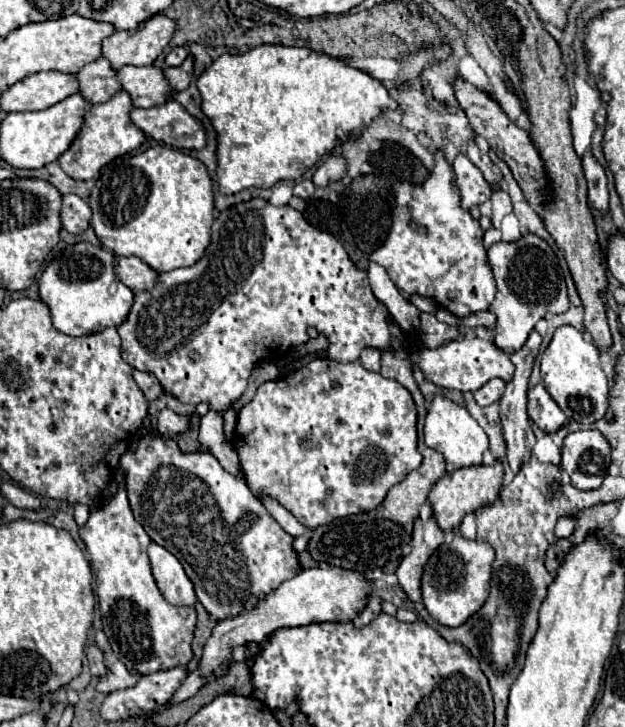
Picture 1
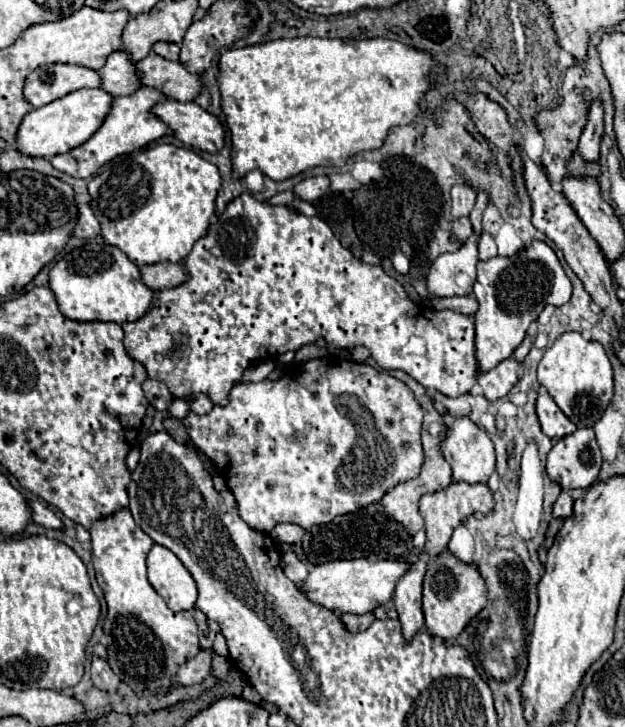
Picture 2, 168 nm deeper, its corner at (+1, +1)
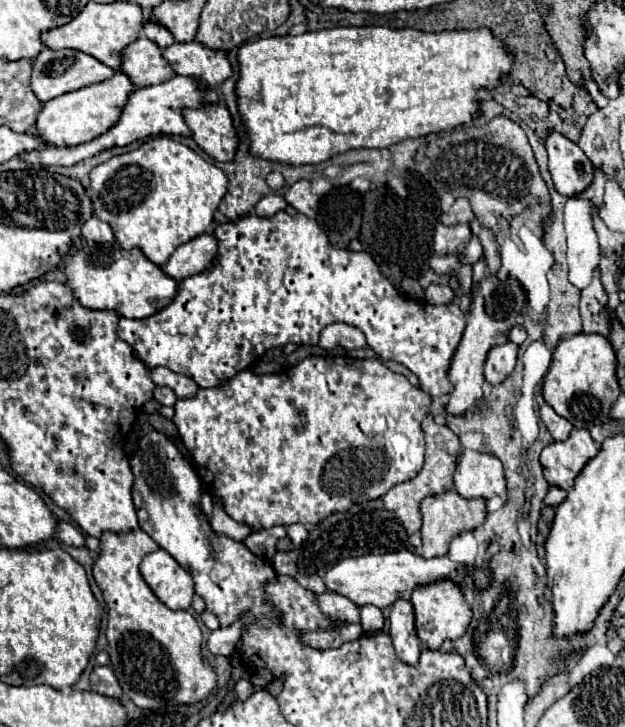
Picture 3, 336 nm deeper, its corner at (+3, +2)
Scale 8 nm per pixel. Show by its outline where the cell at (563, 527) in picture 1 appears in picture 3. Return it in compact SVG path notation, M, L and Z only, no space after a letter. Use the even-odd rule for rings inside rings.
M550 487L548 495L544 497L544 505L550 505L550 507L558 507L562 501L566 499L566 491L560 489L560 487Z

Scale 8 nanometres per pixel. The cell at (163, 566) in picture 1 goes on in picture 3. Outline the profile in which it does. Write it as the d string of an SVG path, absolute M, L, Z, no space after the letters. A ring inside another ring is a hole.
M156 549L140 563L140 573L154 595L172 611L190 609L194 597L194 581L176 559L164 549Z

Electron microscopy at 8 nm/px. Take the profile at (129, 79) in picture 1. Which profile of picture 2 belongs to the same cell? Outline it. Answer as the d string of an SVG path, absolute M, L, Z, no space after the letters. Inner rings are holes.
M154 52L138 62L138 70L144 86L158 88L178 102L194 100L204 88L202 74L192 74L180 60L166 60Z

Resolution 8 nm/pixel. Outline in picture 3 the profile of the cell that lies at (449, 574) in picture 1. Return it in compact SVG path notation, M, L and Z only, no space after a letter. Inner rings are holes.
M438 579L434 583L416 587L410 601L412 601L414 613L416 613L416 633L428 649L440 649L440 645L444 641L448 641L448 639L454 641L458 637L462 637L472 621L472 609L468 607L460 585L450 579Z

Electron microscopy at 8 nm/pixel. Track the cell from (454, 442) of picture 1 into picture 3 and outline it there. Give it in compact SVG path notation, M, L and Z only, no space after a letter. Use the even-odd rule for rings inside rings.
M470 449L460 451L454 473L454 485L456 491L466 499L474 497L490 499L494 495L506 499L506 479L502 463L496 455L484 451L482 453Z

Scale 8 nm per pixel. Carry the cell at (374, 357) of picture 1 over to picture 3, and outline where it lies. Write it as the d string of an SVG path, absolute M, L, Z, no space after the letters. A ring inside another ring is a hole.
M332 323L320 333L320 343L322 349L334 349L334 347L344 347L344 349L364 349L366 339L360 329L346 325L346 323Z

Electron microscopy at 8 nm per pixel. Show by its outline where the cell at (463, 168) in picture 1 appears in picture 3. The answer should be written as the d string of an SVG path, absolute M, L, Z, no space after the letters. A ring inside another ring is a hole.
M456 199L456 203L452 205L450 213L448 215L442 215L442 223L444 225L454 225L454 223L468 223L474 219L474 213L472 213L472 207L470 207L470 201L468 199Z

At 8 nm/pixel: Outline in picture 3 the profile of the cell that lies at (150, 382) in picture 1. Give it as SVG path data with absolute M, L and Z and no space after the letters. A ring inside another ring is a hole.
M156 387L154 389L154 399L160 403L160 405L174 405L176 403L176 395L170 387Z

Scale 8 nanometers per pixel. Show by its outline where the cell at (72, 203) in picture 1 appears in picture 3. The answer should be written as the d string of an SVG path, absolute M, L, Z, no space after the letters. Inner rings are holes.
M92 215L84 225L82 225L82 237L86 241L94 241L94 243L106 243L106 241L114 241L114 233L110 229L108 223L100 221L96 215Z

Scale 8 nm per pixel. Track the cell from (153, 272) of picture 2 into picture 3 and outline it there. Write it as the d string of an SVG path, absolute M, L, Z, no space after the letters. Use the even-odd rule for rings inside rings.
M200 235L184 245L180 245L168 259L166 265L162 265L162 271L170 275L176 281L182 281L190 275L202 273L214 259L216 255L216 239L214 235Z

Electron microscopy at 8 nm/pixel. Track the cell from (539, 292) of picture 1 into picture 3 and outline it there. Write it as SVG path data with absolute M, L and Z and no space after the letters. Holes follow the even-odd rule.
M486 275L478 281L478 285L474 287L474 299L472 299L472 305L468 311L466 331L462 335L462 341L454 353L454 359L452 359L452 365L448 371L448 379L454 385L454 391L446 405L448 413L462 415L462 413L470 411L476 401L482 399L482 385L484 385L482 369L486 363L486 355L488 355L490 347L502 345L508 341L510 329L518 325L518 317L524 313L526 303L528 303L526 291L510 275L506 279L500 279L498 275Z

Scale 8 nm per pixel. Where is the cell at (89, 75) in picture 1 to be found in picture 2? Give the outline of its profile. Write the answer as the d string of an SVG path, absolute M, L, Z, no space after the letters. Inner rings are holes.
M116 50L108 56L104 68L98 70L102 76L100 88L110 92L112 96L128 96L142 86L136 62L132 62L130 54L124 50Z

